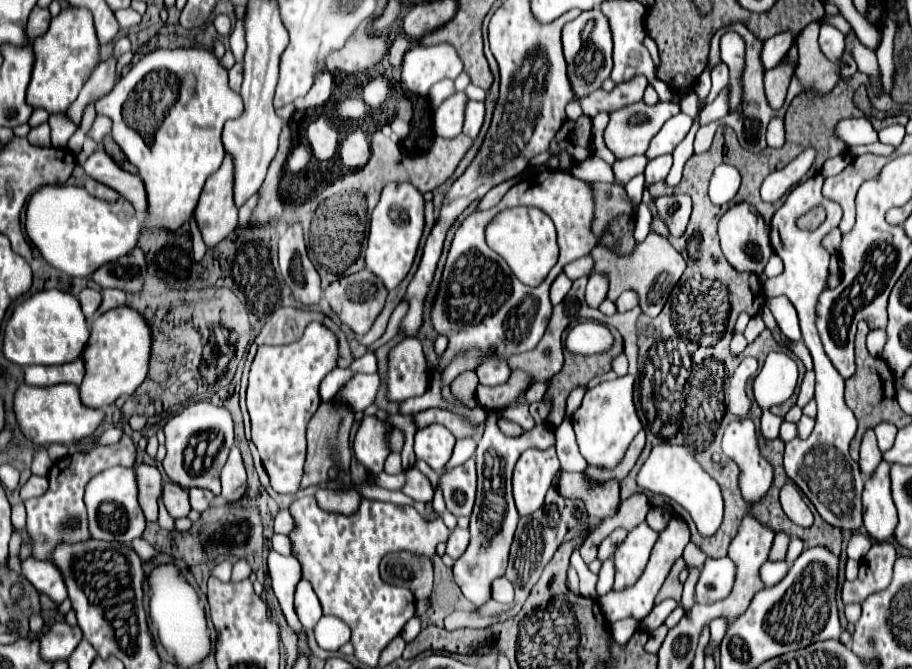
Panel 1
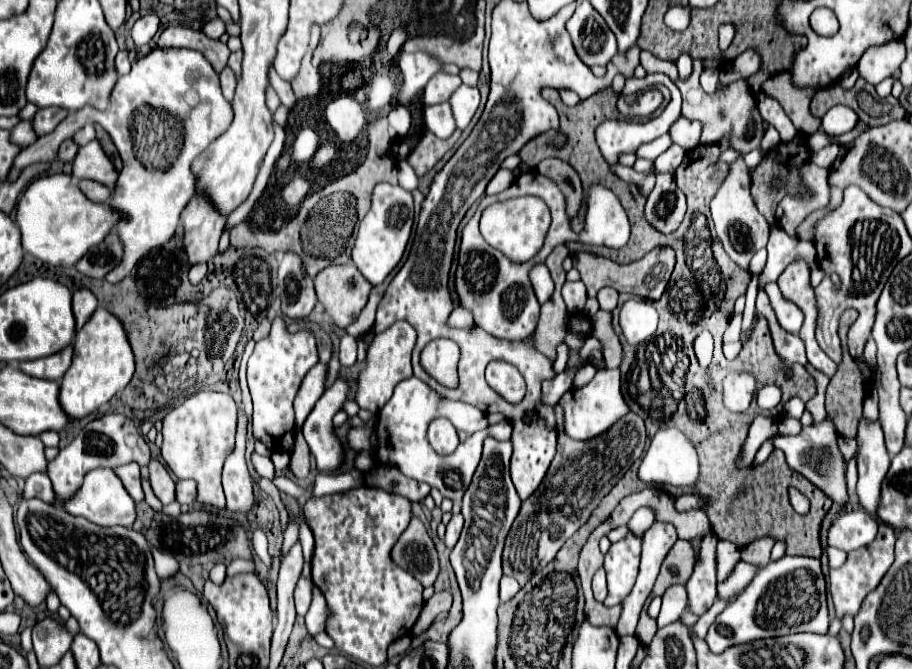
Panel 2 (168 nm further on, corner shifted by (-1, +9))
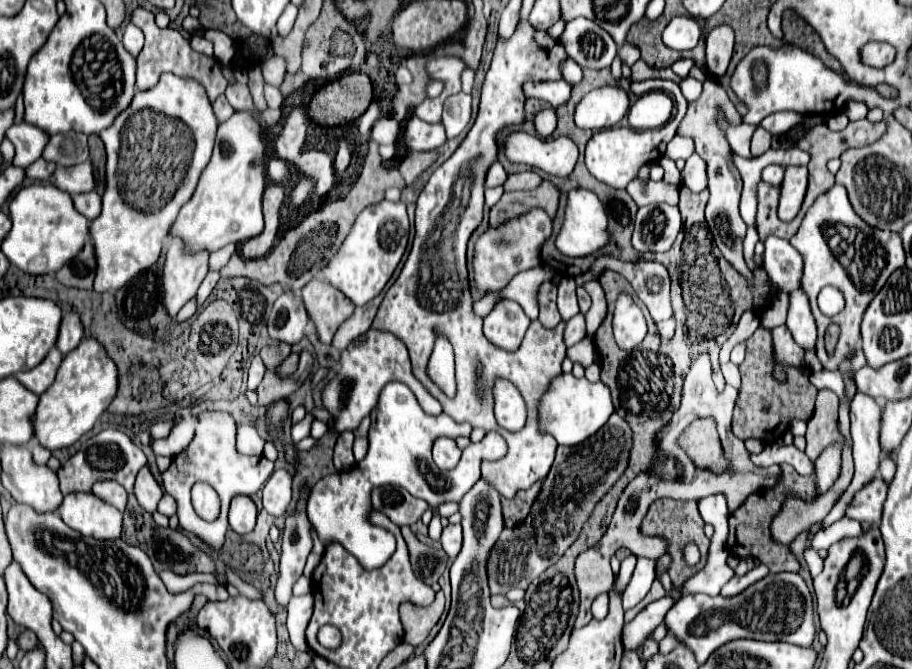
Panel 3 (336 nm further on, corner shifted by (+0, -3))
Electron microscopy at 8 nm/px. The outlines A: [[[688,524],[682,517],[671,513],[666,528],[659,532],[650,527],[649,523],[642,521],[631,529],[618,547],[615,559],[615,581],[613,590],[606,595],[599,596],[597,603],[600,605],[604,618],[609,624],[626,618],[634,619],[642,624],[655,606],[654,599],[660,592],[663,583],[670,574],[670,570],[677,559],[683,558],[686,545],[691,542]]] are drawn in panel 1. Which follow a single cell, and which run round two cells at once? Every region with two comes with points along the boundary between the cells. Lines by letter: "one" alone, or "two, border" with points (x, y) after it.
A: two, border (660, 532), (639, 577), (632, 584), (613, 590)

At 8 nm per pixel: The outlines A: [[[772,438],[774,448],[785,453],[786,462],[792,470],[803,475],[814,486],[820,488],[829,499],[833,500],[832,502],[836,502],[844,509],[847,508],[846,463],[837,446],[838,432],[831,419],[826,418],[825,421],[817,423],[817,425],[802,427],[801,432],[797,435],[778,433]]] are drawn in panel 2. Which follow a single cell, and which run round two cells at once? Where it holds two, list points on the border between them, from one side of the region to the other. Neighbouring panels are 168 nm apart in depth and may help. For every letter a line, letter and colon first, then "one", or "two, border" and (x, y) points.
A: one

